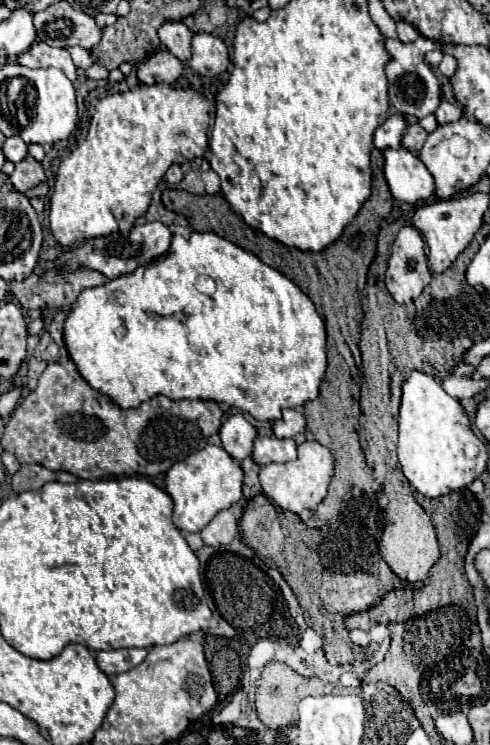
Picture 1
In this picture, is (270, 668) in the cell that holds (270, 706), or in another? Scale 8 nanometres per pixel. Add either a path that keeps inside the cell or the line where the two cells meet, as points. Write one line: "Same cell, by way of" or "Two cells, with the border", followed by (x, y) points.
Same cell, by way of (265, 687)

